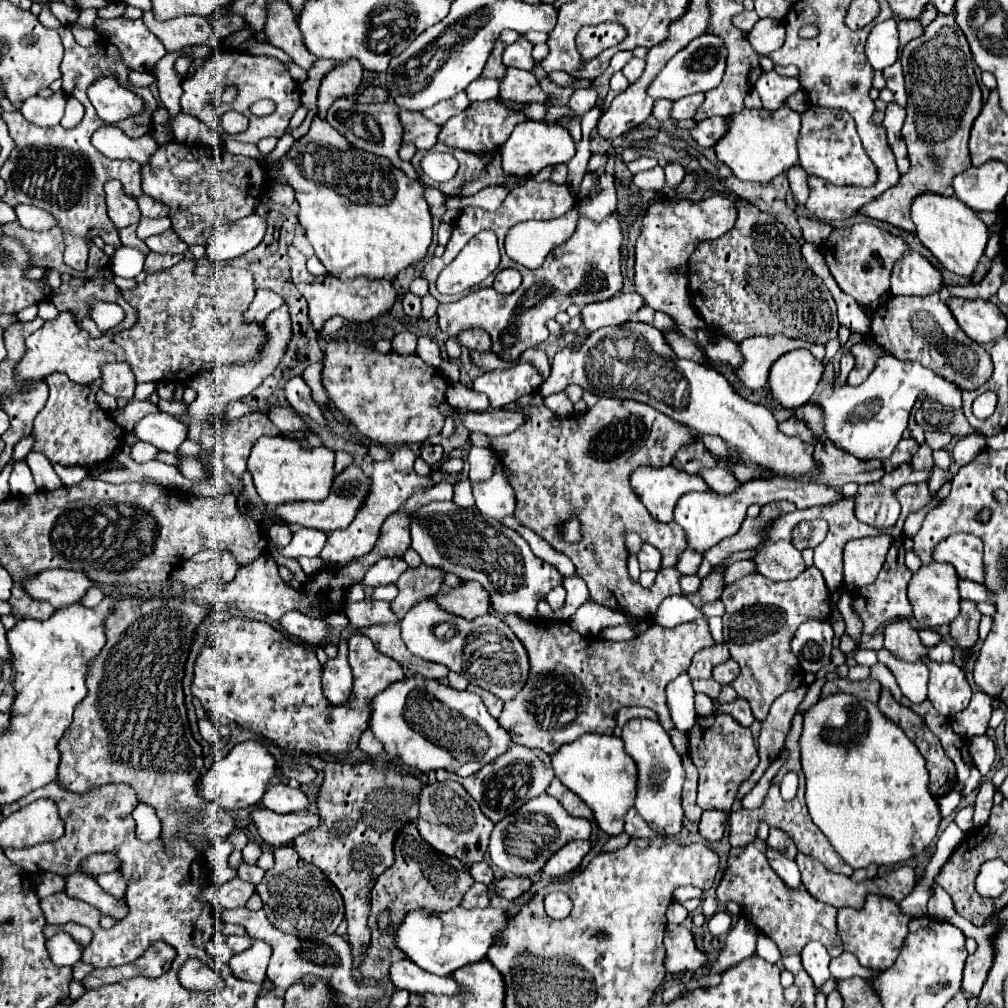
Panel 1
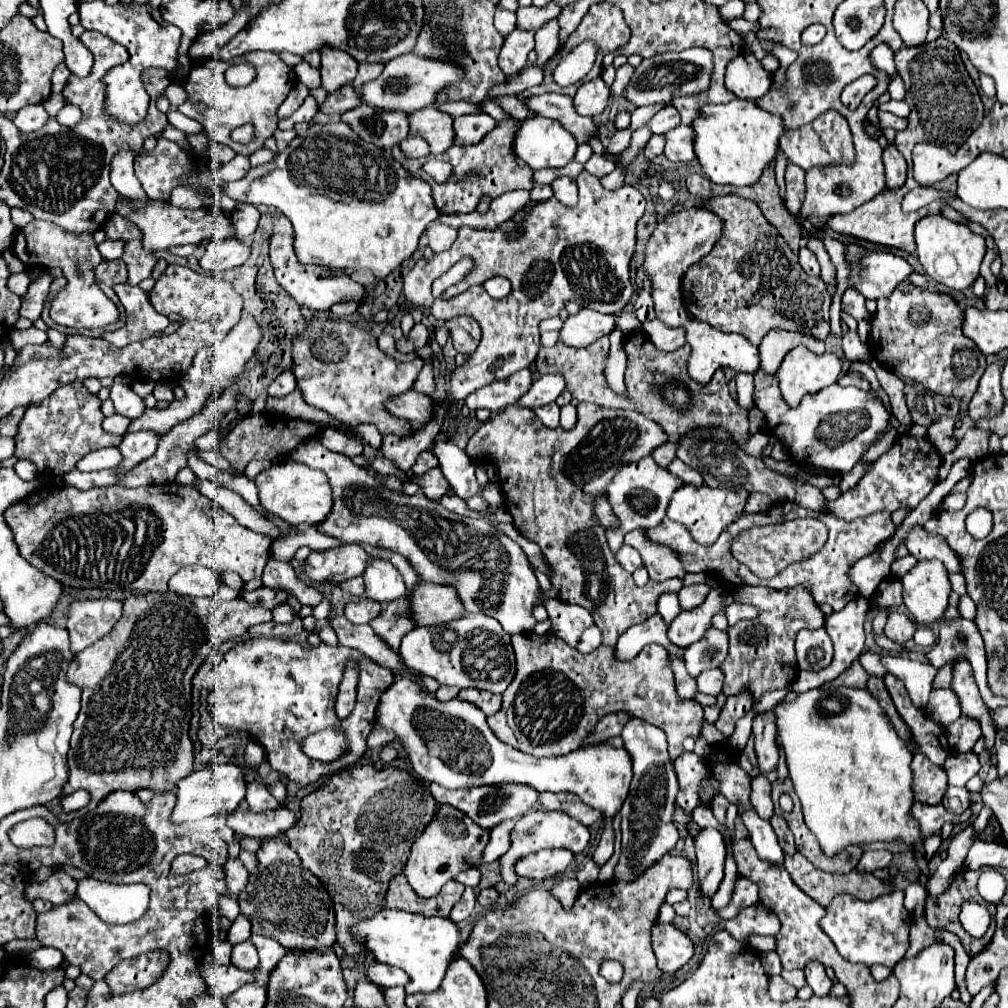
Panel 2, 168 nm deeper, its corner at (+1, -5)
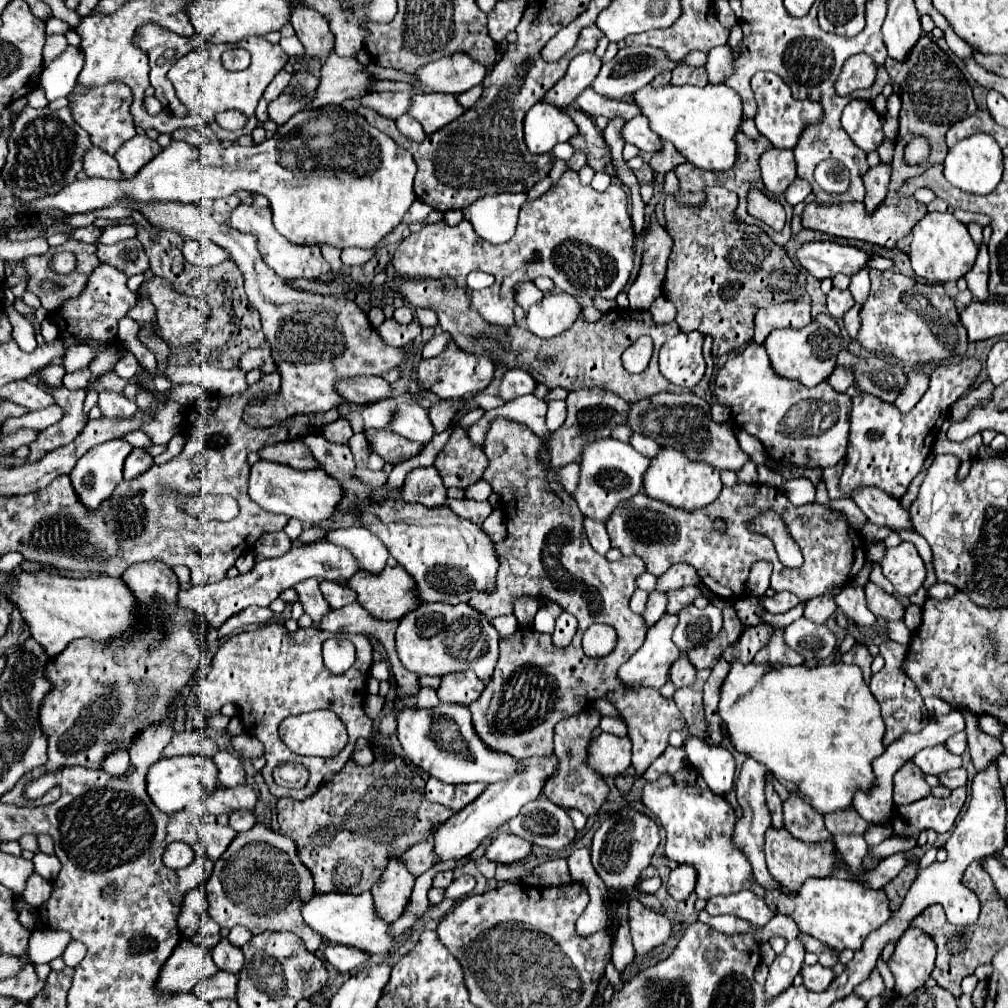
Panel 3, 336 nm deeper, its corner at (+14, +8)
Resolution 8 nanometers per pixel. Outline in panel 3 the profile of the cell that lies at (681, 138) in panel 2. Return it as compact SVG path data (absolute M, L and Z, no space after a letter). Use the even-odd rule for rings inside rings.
M636 115L634 119L630 119L624 125L622 135L624 135L626 143L640 147L640 151L646 151L646 153L662 151L662 139L650 129L648 117L644 117L644 115Z

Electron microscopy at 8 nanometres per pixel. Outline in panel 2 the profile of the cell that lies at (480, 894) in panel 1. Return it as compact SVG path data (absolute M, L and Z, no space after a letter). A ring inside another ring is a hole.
M465 888L465 892L463 892L461 900L453 906L453 910L451 910L451 916L449 916L449 918L451 918L453 922L461 922L461 920L465 920L465 918L473 912L475 900L477 900L475 890L473 890L473 888Z

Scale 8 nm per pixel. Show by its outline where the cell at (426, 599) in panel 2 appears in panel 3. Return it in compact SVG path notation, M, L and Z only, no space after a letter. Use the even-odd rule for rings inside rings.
M388 565L384 569L384 573L380 573L380 575L370 575L370 573L358 571L346 585L356 589L358 603L378 619L400 619L406 613L410 613L422 605L418 589L416 589L416 581L400 565L394 565L394 567Z

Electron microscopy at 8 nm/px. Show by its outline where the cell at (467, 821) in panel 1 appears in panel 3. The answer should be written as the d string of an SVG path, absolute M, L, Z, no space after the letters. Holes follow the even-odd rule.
M400 855L390 857L386 871L372 887L372 897L376 901L376 907L380 909L380 917L384 917L386 921L396 921L408 905L414 883L416 877L408 871L404 859Z

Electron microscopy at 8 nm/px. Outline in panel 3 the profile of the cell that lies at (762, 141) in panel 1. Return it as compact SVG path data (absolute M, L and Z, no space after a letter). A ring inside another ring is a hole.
M646 85L634 93L634 101L640 105L642 113L650 119L652 131L662 139L674 143L674 147L686 157L688 163L704 171L728 171L738 159L736 133L744 119L742 99L728 85L664 85L654 89Z

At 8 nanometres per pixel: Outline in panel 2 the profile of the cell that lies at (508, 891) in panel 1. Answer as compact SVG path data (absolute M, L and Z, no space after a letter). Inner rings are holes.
M485 888L485 890L481 890L479 896L477 896L479 904L485 906L485 908L489 908L493 902L497 902L497 898L499 898L499 892L497 892L495 888Z

